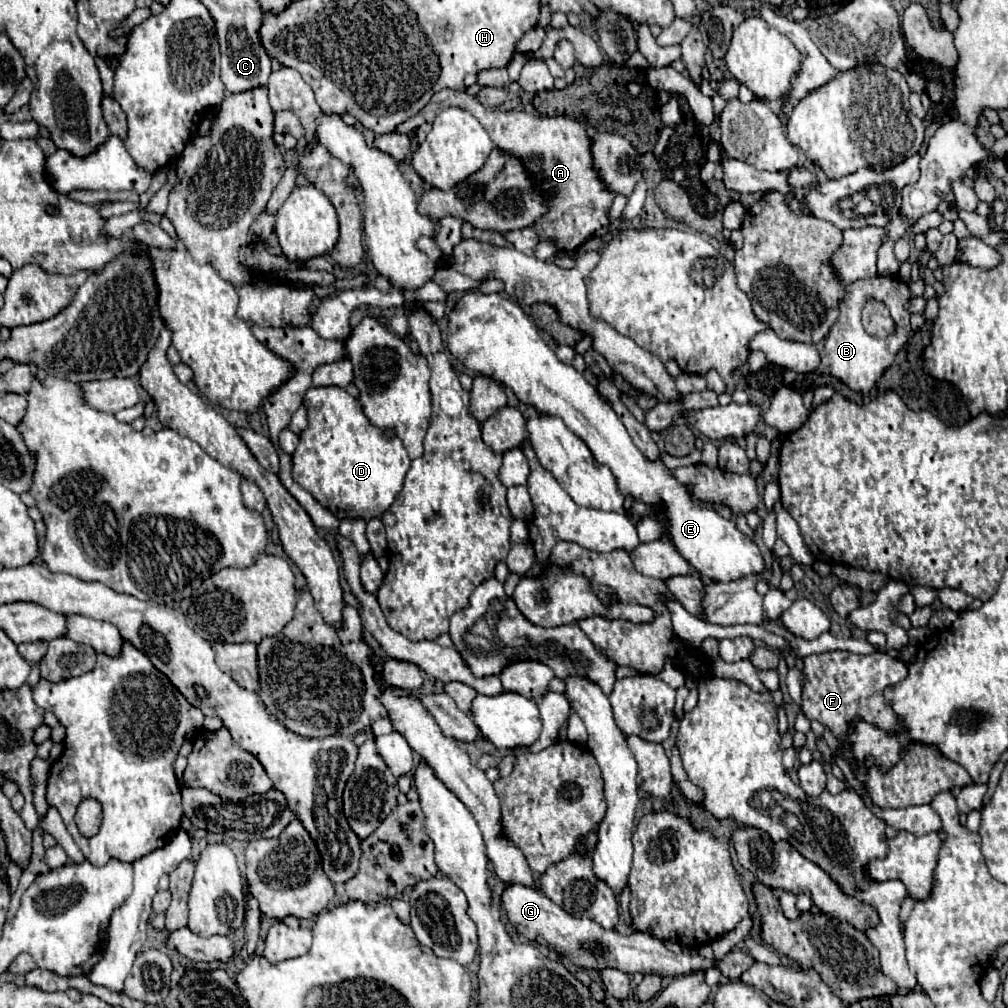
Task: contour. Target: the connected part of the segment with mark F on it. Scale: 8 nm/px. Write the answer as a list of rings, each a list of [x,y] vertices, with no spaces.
[[[839,650],[823,652],[823,654],[811,654],[811,656],[803,658],[803,662],[805,662],[805,676],[807,676],[805,686],[803,686],[803,712],[807,714],[809,720],[817,720],[817,722],[829,726],[837,738],[843,738],[851,730],[851,722],[857,718],[867,720],[867,722],[871,722],[871,724],[875,724],[887,732],[897,730],[897,716],[891,710],[891,706],[885,702],[883,688],[907,678],[907,664],[905,662],[891,658],[883,652],[861,656],[861,654],[839,652]]]

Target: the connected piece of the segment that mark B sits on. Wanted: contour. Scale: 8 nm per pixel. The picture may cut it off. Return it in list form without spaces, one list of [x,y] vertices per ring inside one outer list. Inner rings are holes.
[[[875,276],[867,280],[855,280],[845,286],[845,298],[839,302],[839,318],[831,326],[829,336],[825,338],[825,352],[821,352],[821,364],[819,372],[831,374],[845,382],[851,390],[869,394],[869,390],[875,386],[875,382],[883,376],[883,372],[893,364],[899,350],[905,348],[905,344],[911,338],[911,326],[909,326],[909,312],[905,308],[905,302],[911,298],[909,286],[901,282],[899,278],[887,278],[887,276]],[[869,298],[881,300],[889,310],[897,324],[897,332],[885,340],[869,336],[861,326],[861,310],[867,304]]]

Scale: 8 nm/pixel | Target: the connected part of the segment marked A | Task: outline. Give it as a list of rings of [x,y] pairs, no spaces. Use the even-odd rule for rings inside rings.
[[[447,88],[437,92],[431,98],[431,104],[425,106],[417,116],[399,124],[395,132],[407,134],[411,130],[417,130],[423,122],[433,122],[433,118],[443,108],[449,108],[449,106],[457,106],[471,112],[489,132],[495,146],[501,148],[503,152],[509,152],[521,158],[527,170],[535,174],[537,186],[551,194],[549,212],[533,226],[539,232],[541,240],[557,240],[561,250],[571,250],[581,246],[585,240],[589,240],[593,232],[607,222],[607,210],[615,194],[605,188],[605,184],[597,178],[593,170],[591,136],[587,134],[587,126],[583,122],[565,118],[565,116],[555,116],[555,118],[531,116],[527,112],[517,112],[517,110],[501,112],[501,110],[485,108],[475,96]]]

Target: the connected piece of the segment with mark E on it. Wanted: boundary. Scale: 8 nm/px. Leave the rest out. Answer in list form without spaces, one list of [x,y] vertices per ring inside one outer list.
[[[469,290],[449,314],[447,336],[449,352],[469,370],[507,384],[521,402],[535,406],[539,412],[559,416],[583,438],[593,456],[613,470],[625,496],[643,500],[651,508],[665,504],[669,540],[695,572],[717,582],[731,582],[751,572],[763,572],[765,564],[755,542],[741,534],[733,520],[721,518],[711,508],[701,508],[661,460],[649,462],[633,444],[611,406],[595,394],[597,390],[573,366],[557,360],[555,352],[539,336],[533,320],[511,298]]]

